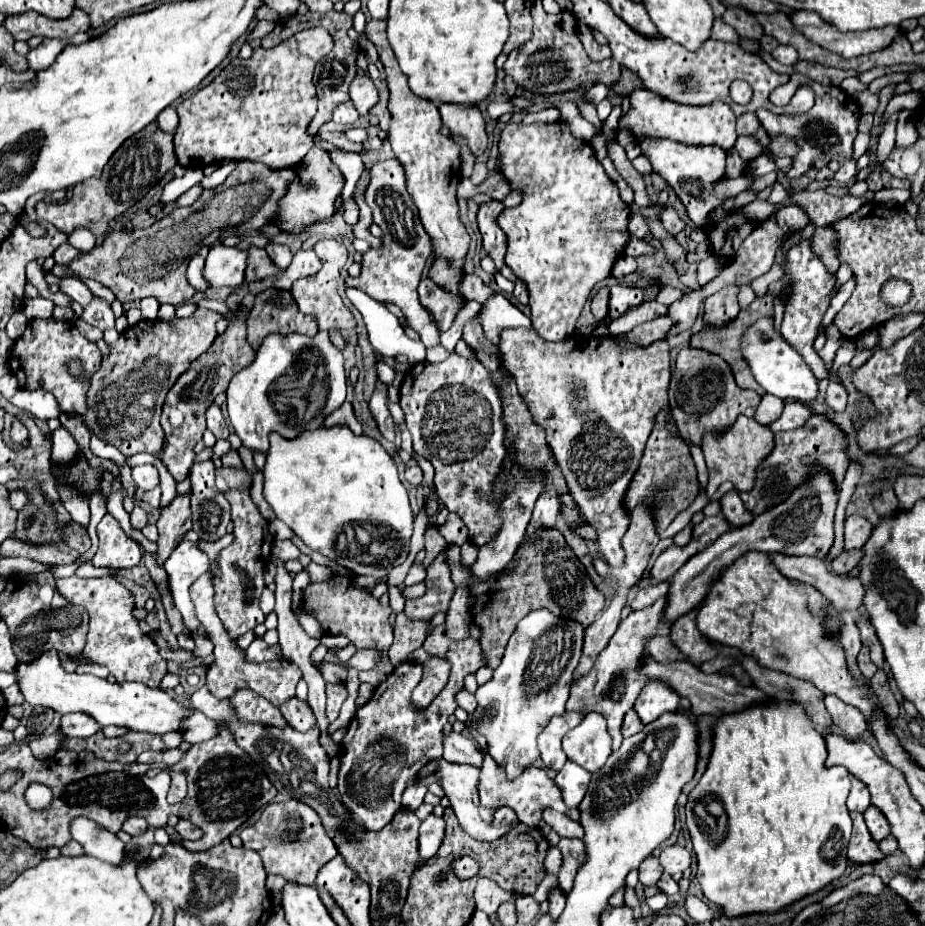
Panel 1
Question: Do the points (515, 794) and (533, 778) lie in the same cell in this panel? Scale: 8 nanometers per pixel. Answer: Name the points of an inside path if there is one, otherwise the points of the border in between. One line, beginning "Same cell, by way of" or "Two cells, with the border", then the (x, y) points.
Same cell, by way of (525, 788)

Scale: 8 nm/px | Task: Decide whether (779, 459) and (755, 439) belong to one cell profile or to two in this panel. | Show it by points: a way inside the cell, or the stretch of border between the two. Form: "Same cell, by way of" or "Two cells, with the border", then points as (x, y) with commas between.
Two cells, with the border (738, 492), (749, 492), (750, 490), (753, 490), (754, 480), (756, 479), (758, 466), (761, 465), (761, 463), (773, 452), (775, 446), (774, 434)

